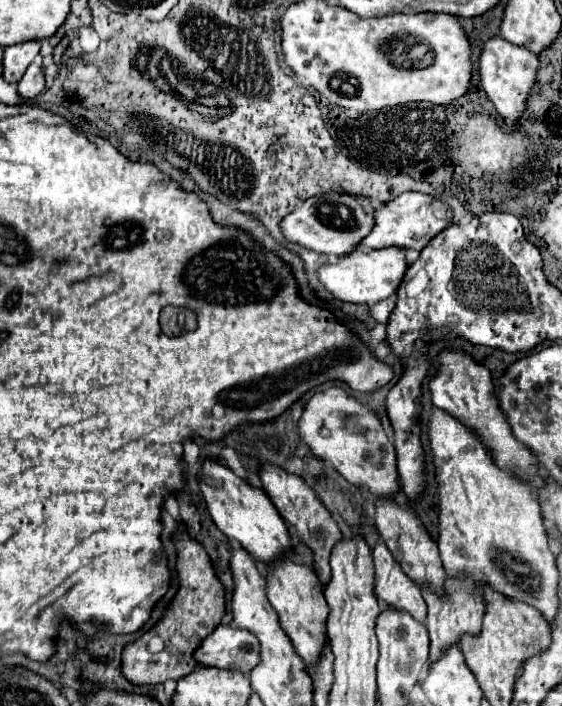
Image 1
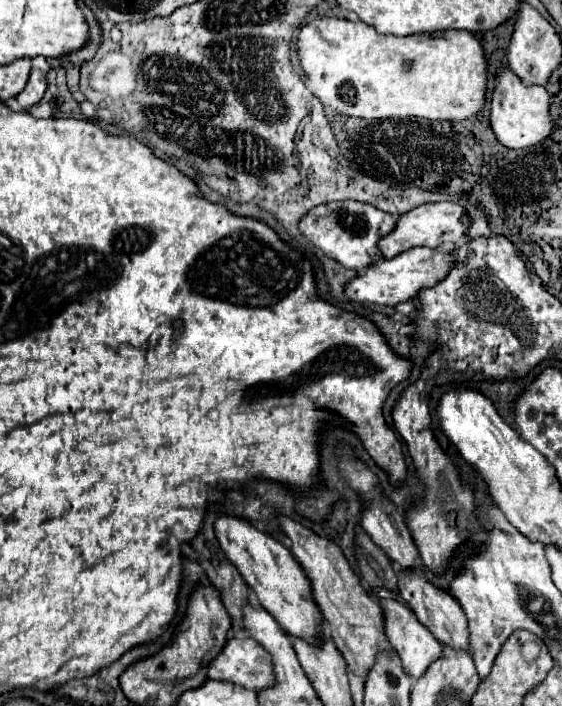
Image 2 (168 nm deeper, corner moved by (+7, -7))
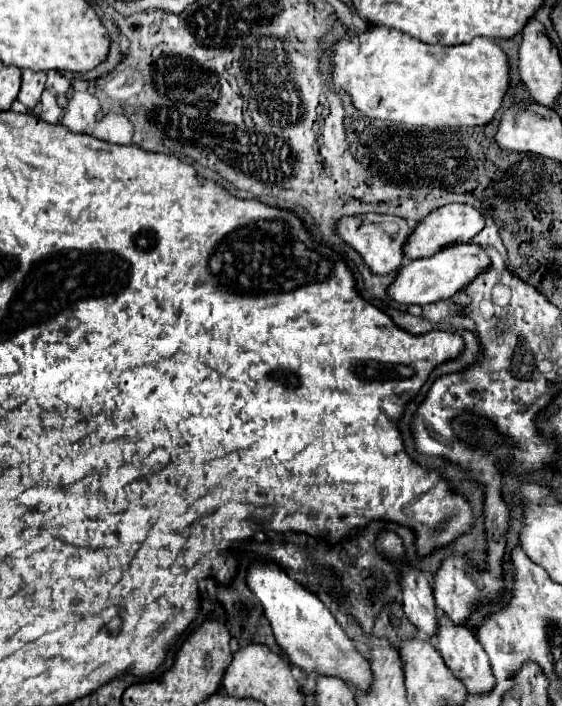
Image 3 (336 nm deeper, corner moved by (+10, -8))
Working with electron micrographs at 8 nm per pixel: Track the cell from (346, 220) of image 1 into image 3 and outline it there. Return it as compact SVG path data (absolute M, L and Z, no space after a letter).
M384 214L342 216L334 224L334 234L342 242L346 242L352 250L356 250L374 274L394 274L404 264L402 244L408 238L408 234L406 236L396 236L396 222L406 222L406 220L400 220L398 216L384 216Z

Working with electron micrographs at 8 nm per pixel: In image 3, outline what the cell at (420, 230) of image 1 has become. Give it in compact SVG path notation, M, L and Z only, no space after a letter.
M448 204L448 206L436 208L424 220L420 220L418 226L412 230L412 234L404 242L404 256L408 260L432 256L432 254L436 254L438 250L442 250L442 248L446 248L450 244L470 242L482 228L484 228L482 214L476 208L468 206L468 204Z

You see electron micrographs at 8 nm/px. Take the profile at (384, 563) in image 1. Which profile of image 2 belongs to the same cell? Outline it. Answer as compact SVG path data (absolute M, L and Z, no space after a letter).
M381 599L381 607L387 611L387 637L391 639L403 671L411 677L411 679L419 679L433 661L443 657L443 647L441 643L435 643L435 637L419 623L419 619L415 619L415 613L405 607L401 601L397 599Z

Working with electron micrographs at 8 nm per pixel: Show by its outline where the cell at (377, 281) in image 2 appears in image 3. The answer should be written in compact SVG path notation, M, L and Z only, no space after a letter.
M452 244L436 252L436 256L430 258L418 258L406 262L402 268L398 268L394 282L388 286L388 296L396 300L398 304L430 304L438 300L452 298L462 286L472 282L476 274L480 274L484 268L490 266L490 258L484 254L480 246L474 244Z

